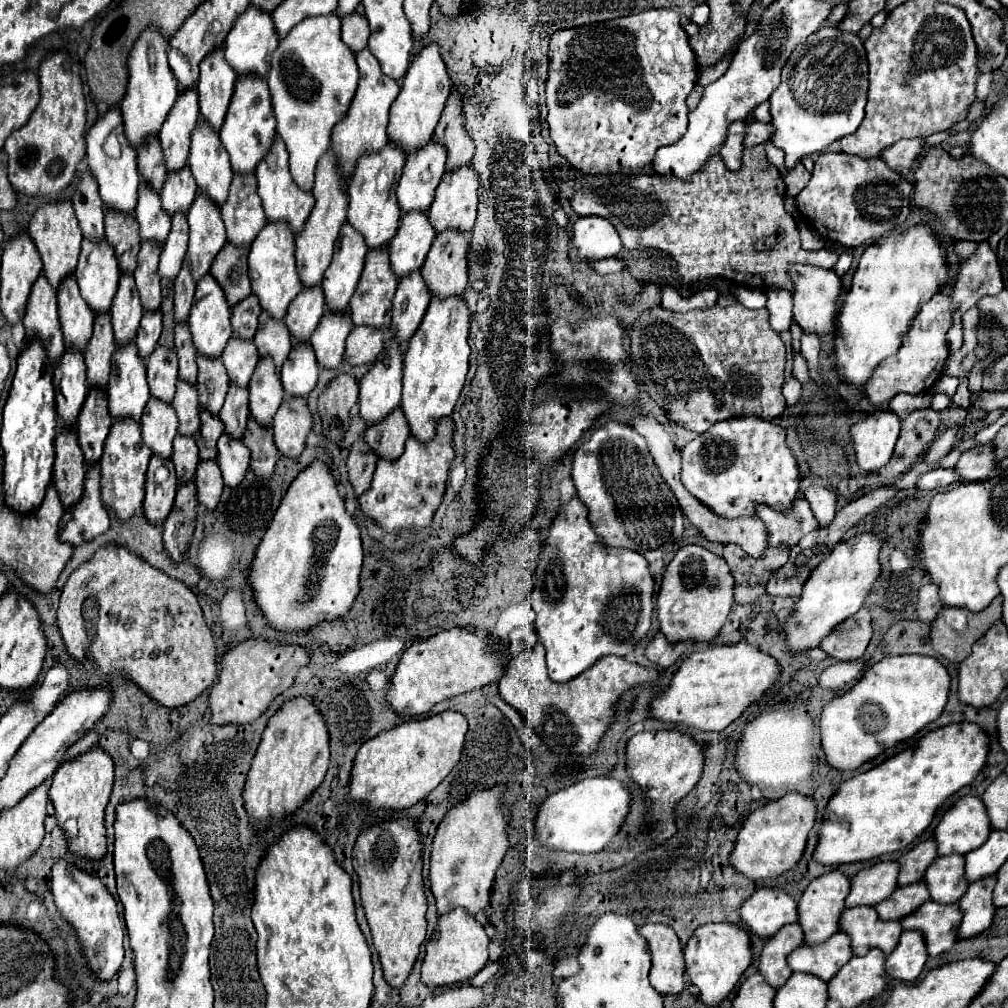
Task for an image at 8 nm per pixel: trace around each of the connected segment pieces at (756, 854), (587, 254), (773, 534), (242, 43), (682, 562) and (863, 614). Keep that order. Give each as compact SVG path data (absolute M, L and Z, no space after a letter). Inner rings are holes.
M787 793L781 799L755 809L745 819L743 829L737 835L737 843L731 853L733 867L753 881L779 877L785 871L793 869L803 857L809 831L815 825L815 817L817 817L815 799L803 793Z
M579 217L571 227L569 247L573 265L611 259L623 249L617 231L603 217Z
M797 499L793 503L793 509L789 513L779 513L769 507L757 507L757 517L763 519L763 523L769 529L769 545L771 547L795 547L801 537L815 531L819 527L819 521L815 519L813 511L809 509L809 503L805 499Z
M251 5L235 19L231 31L225 37L225 57L233 65L235 73L247 75L257 73L261 77L267 77L269 61L273 55L273 49L277 49L277 33L271 19L271 13L265 13L263 9L251 9Z
M699 545L681 547L667 565L657 595L661 631L669 637L669 641L673 643L687 639L713 641L721 631L731 605L733 605L733 577L725 559ZM679 599L685 601L685 607L673 613L673 605Z
M863 607L857 615L837 625L821 641L821 649L833 659L855 661L863 657L869 641L871 641L871 615L869 609Z

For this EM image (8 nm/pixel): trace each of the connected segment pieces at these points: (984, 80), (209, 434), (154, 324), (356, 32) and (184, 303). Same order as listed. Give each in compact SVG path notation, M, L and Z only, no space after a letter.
M983 73L983 75L977 79L977 99L979 99L979 101L985 101L985 99L987 99L989 89L991 89L991 83L993 83L993 73Z
M199 409L201 427L195 435L199 445L199 457L201 459L215 459L217 457L217 439L223 433L223 425L219 415L209 413L207 409Z
M157 309L155 313L145 311L141 325L137 329L137 337L135 337L137 347L139 347L139 355L143 359L147 359L149 353L155 349L159 335L161 335L161 309Z
M351 13L351 15L339 17L339 19L341 19L341 39L343 39L343 43L353 53L365 49L365 41L369 39L369 25L367 25L365 17L359 15L359 13Z
M185 259L179 275L175 277L175 321L187 321L189 317L189 309L193 303L193 295L195 295L195 279L191 275L191 267Z

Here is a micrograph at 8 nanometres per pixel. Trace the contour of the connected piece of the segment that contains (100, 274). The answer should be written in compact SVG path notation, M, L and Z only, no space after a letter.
M83 239L75 275L81 295L85 295L89 307L95 313L109 311L121 275L115 249L105 239L101 241Z

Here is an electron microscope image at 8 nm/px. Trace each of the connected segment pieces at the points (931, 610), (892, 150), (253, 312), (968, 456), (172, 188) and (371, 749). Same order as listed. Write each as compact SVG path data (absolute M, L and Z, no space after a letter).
M937 583L923 585L919 589L919 603L917 603L919 619L925 621L925 623L935 621L935 617L937 617L937 613L939 613L941 607L943 607L943 603L939 599L939 585Z
M917 137L917 139L901 139L897 141L897 145L889 147L885 153L881 153L881 159L887 161L887 165L901 173L907 175L909 169L913 167L915 159L921 155L921 149L925 147L925 139Z
M253 293L249 297L245 297L243 301L235 303L233 305L233 317L231 317L233 333L237 337L243 337L243 339L253 339L253 335L257 331L259 313L261 313L261 305Z
M985 443L961 453L961 459L955 469L961 473L963 481L983 481L985 477L993 475L997 465L999 459L995 457L995 445Z
M189 165L181 167L175 173L167 171L167 179L161 189L161 201L169 215L173 215L177 211L185 213L189 209L189 205L193 203L195 195L197 195L197 183L193 181L193 173L191 173Z
M443 711L425 719L409 719L361 745L349 785L349 801L365 801L381 809L405 809L429 795L459 763L467 719L459 711Z

